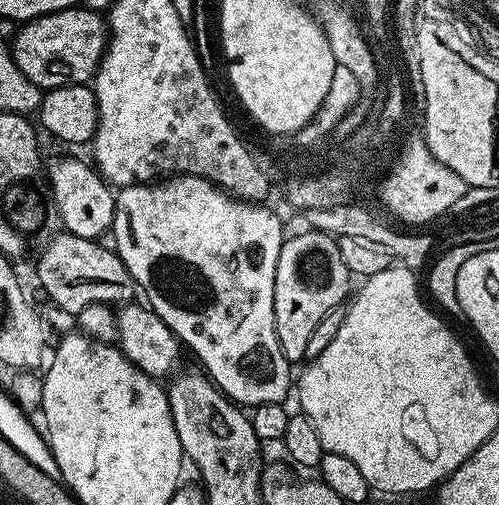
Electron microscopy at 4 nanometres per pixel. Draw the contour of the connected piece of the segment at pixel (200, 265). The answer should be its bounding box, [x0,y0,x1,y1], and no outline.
[112,175,292,407]

